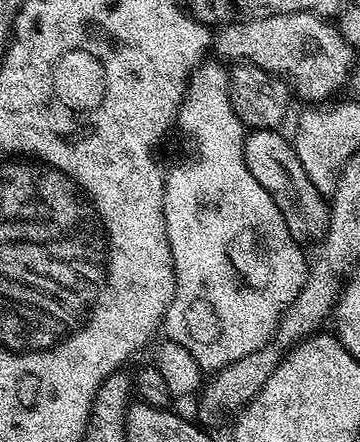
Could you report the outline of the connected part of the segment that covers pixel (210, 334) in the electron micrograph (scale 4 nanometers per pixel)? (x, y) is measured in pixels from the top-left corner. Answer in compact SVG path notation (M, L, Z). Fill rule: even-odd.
M213 59L203 60L186 84L186 93L182 99L182 105L178 108L176 124L179 129L182 127L190 135L190 140L194 143L194 153L183 164L166 172L166 193L164 194L164 226L168 234L174 273L176 274L176 290L166 311L164 336L165 339L184 346L184 350L188 350L188 354L192 354L192 358L196 358L199 366L210 374L232 362L236 362L236 358L244 358L244 354L252 354L252 350L260 350L274 337L274 332L278 329L278 323L284 314L284 310L296 298L296 294L300 294L300 288L304 286L308 267L308 256L302 253L305 252L303 245L296 243L289 234L284 216L281 214L279 206L276 206L272 194L263 186L260 186L259 182L256 182L256 178L252 176L248 166L245 165L244 146L248 129L236 114L236 110L230 101L230 73L227 65Z

